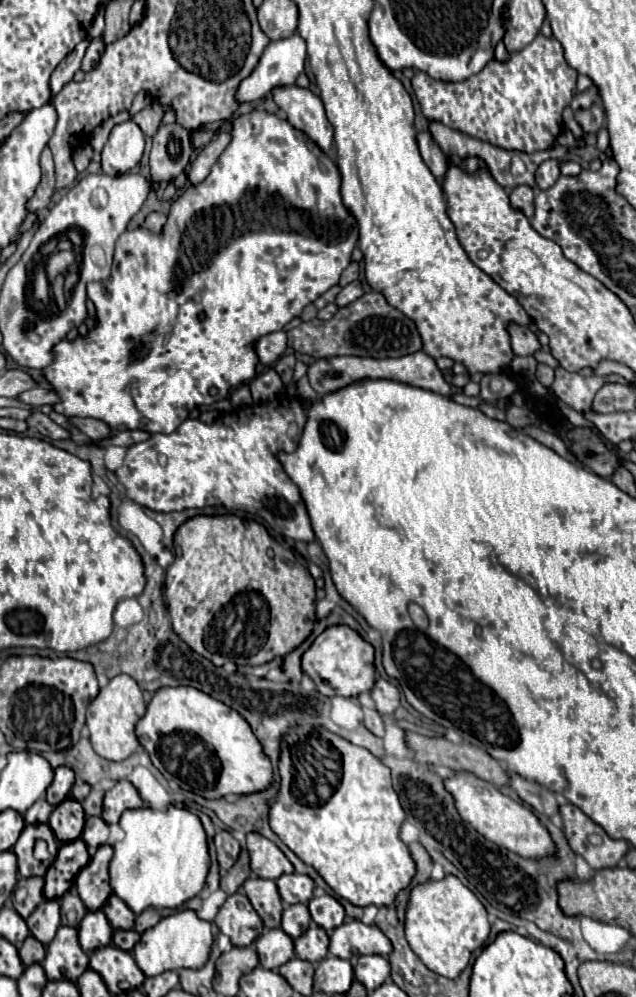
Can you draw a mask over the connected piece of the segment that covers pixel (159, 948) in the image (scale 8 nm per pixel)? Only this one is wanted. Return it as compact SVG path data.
M183 909L169 917L163 917L157 923L157 927L151 927L149 931L145 931L141 935L141 939L137 941L137 945L133 947L133 957L135 957L135 963L139 965L139 969L145 973L145 977L161 975L165 971L183 969L183 967L199 969L209 959L211 943L213 943L211 923L201 921L195 915L195 911Z

